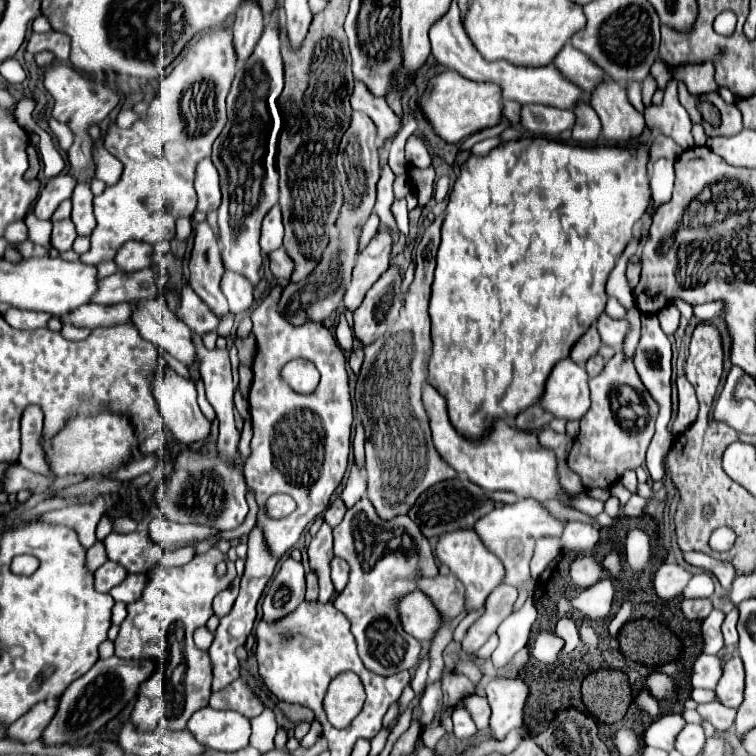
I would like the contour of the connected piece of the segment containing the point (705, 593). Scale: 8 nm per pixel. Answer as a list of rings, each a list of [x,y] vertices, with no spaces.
[[[705,572],[695,574],[683,588],[683,598],[711,598],[711,594],[713,594],[713,580]]]

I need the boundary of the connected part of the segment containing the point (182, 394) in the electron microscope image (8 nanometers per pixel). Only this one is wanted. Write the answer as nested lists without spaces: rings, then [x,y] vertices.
[[[159,360],[159,366],[151,378],[151,394],[157,400],[157,406],[161,410],[161,416],[165,420],[165,426],[171,430],[171,434],[181,442],[181,444],[191,444],[195,440],[205,440],[209,436],[209,428],[211,422],[201,414],[199,406],[197,406],[197,392],[195,392],[195,384],[191,378],[183,378],[179,376],[171,366],[163,364]]]

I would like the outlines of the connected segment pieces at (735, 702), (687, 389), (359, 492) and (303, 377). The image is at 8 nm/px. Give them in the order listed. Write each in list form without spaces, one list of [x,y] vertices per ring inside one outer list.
[[[733,656],[723,666],[723,676],[715,688],[715,694],[721,704],[729,708],[737,708],[743,702],[743,688],[745,688],[745,670],[739,656]]]
[[[685,376],[677,378],[677,394],[679,394],[679,408],[677,408],[677,418],[673,420],[673,426],[671,426],[673,434],[685,432],[695,422],[697,410],[699,410],[695,390]]]
[[[355,462],[351,466],[351,472],[349,472],[349,480],[347,480],[347,486],[341,494],[343,502],[347,508],[351,508],[357,500],[361,500],[361,496],[365,496],[367,492],[367,478],[365,478],[365,472],[363,468],[359,468]]]
[[[293,360],[281,368],[281,378],[299,394],[311,394],[319,384],[319,372],[309,360]]]

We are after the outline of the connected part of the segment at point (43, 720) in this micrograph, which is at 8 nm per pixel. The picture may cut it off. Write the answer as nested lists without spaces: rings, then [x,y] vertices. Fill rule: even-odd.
[[[45,700],[41,704],[35,704],[25,716],[21,716],[21,720],[15,720],[9,726],[9,736],[21,742],[33,742],[41,738],[41,732],[45,726],[49,726],[49,720],[57,712],[57,704],[59,700]]]

